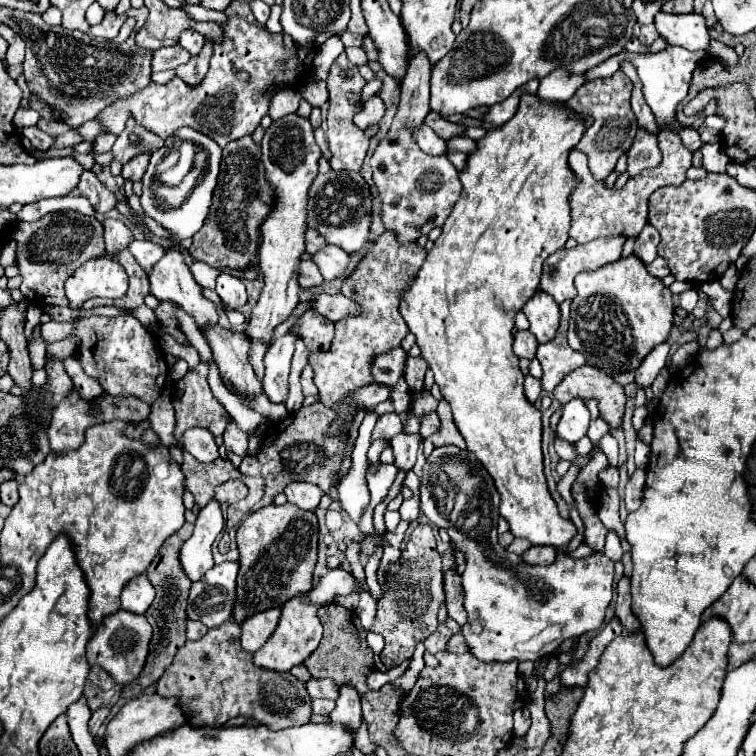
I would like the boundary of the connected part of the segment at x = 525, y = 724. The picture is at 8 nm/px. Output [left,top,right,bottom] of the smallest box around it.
[515,708,531,736]

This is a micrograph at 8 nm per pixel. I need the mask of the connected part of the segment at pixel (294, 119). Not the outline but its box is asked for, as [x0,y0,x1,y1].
[245,114,321,382]

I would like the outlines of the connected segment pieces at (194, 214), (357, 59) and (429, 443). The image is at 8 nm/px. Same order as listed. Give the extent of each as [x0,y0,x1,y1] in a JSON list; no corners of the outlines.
[[141,128,221,240],[345,48,369,66],[423,400,465,458]]

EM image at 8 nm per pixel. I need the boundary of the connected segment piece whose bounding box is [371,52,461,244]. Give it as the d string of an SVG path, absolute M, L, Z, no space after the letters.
M423 52L409 62L407 74L401 82L401 102L397 114L393 118L389 132L379 142L371 158L373 182L381 198L381 222L385 230L395 232L399 244L417 242L421 236L427 236L435 226L443 226L443 222L451 214L461 194L459 172L447 160L447 156L425 154L413 138L413 130L419 128L425 122L427 112L431 112L429 108L431 64L427 62L429 60Z

